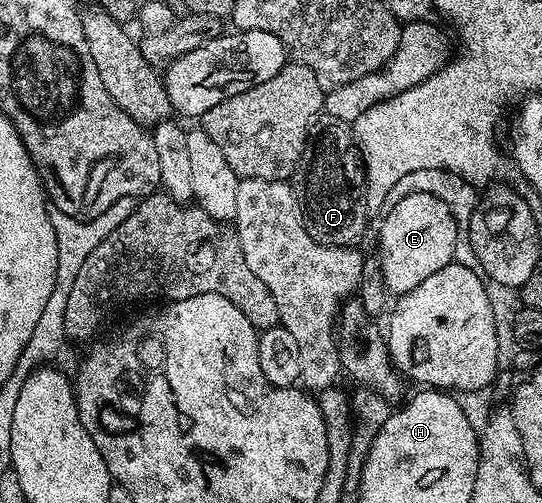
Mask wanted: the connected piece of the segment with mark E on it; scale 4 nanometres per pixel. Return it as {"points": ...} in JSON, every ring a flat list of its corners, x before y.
{"points":[[409,193,380,218,381,270,390,294,400,295,419,287,423,279,454,264,459,230,451,207,430,193]]}

